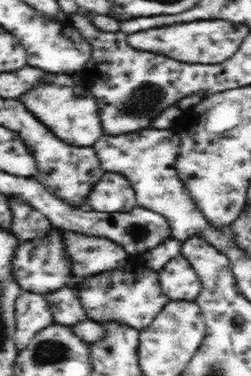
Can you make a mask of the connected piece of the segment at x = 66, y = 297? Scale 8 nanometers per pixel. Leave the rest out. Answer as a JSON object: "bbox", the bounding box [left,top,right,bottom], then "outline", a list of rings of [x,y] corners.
{"bbox":[43,286,89,325],"outline":[[[68,286],[43,295],[50,304],[54,323],[72,325],[89,319],[74,288]]]}

